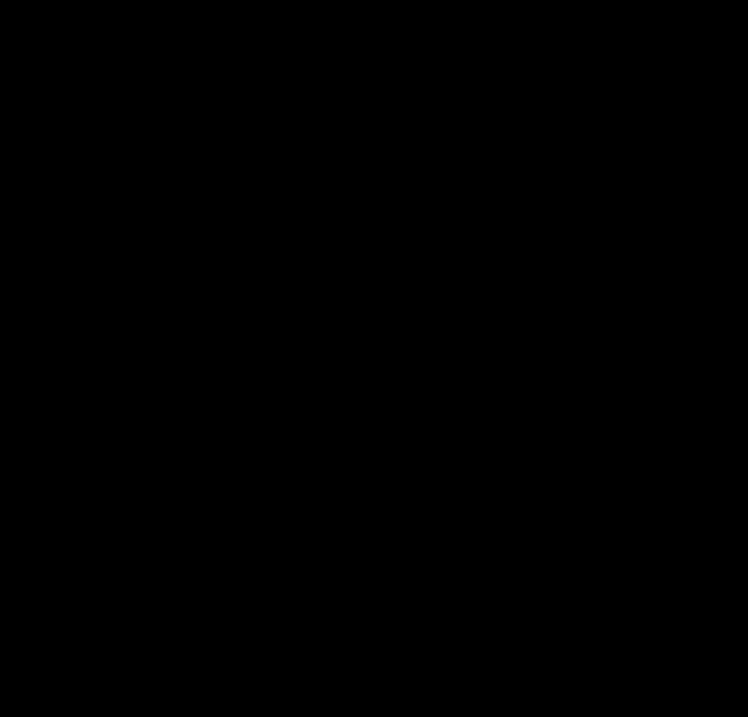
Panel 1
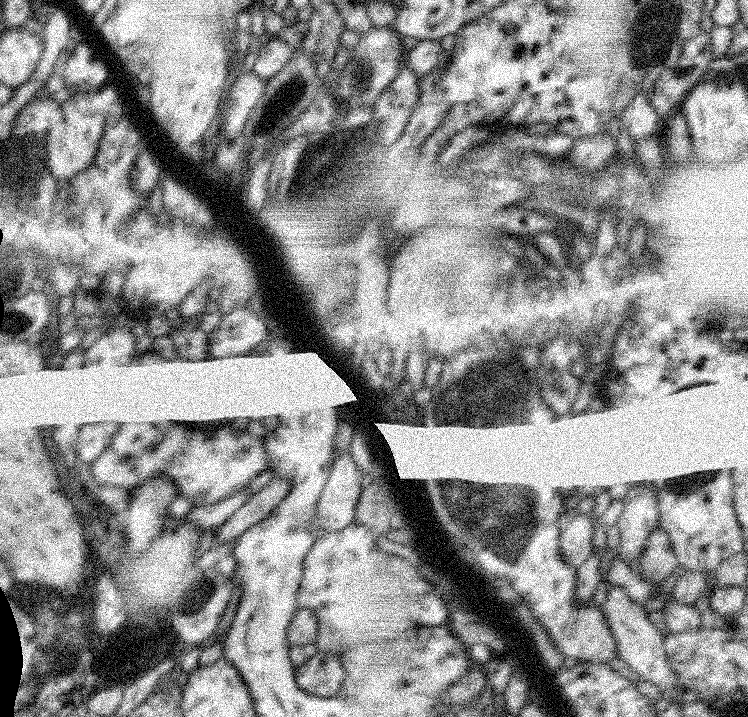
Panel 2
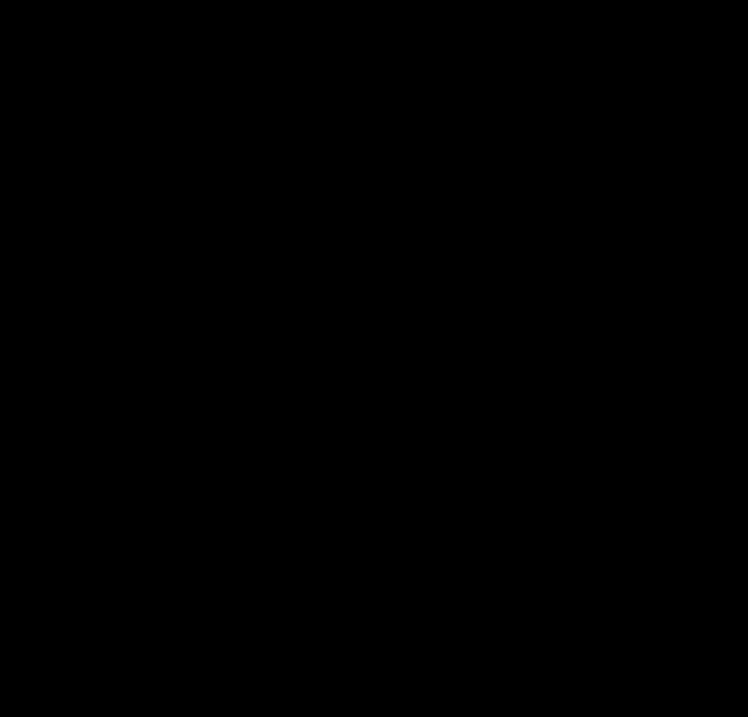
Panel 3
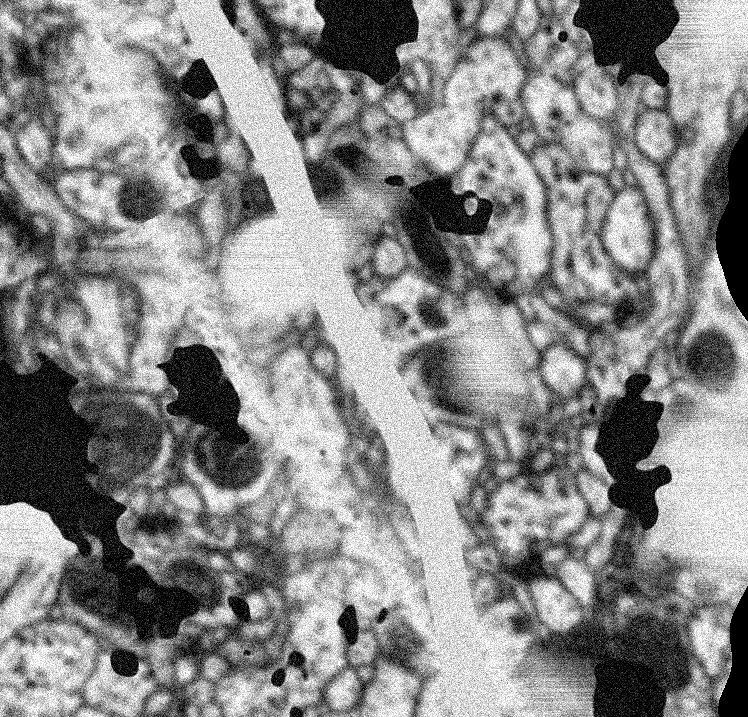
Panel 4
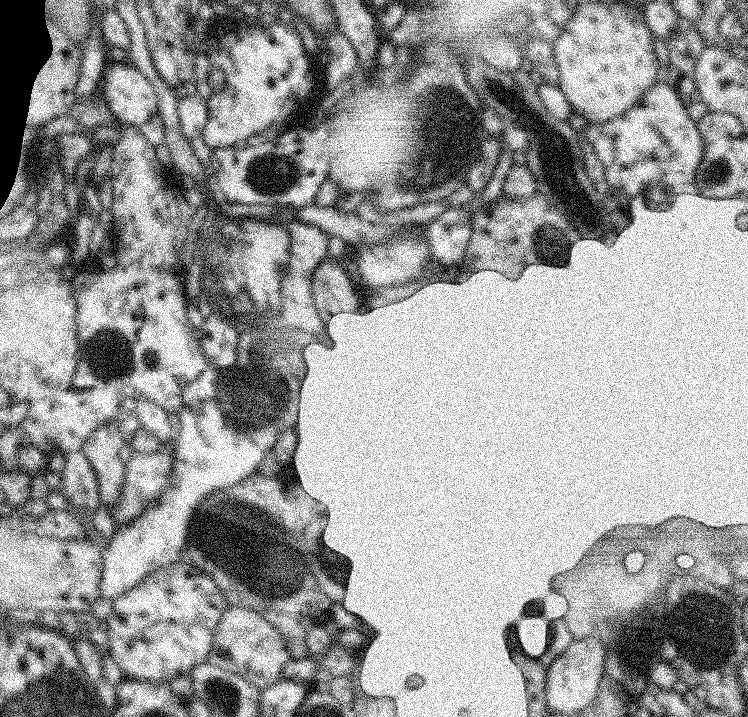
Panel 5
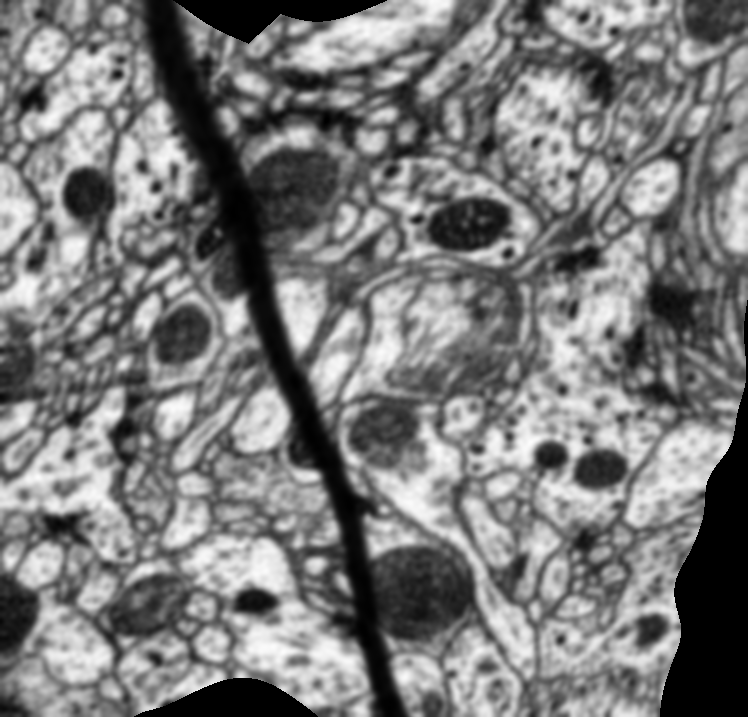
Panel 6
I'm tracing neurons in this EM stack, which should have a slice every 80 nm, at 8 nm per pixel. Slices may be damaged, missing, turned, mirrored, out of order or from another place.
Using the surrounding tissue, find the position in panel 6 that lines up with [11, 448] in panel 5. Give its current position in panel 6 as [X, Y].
[621, 547]

